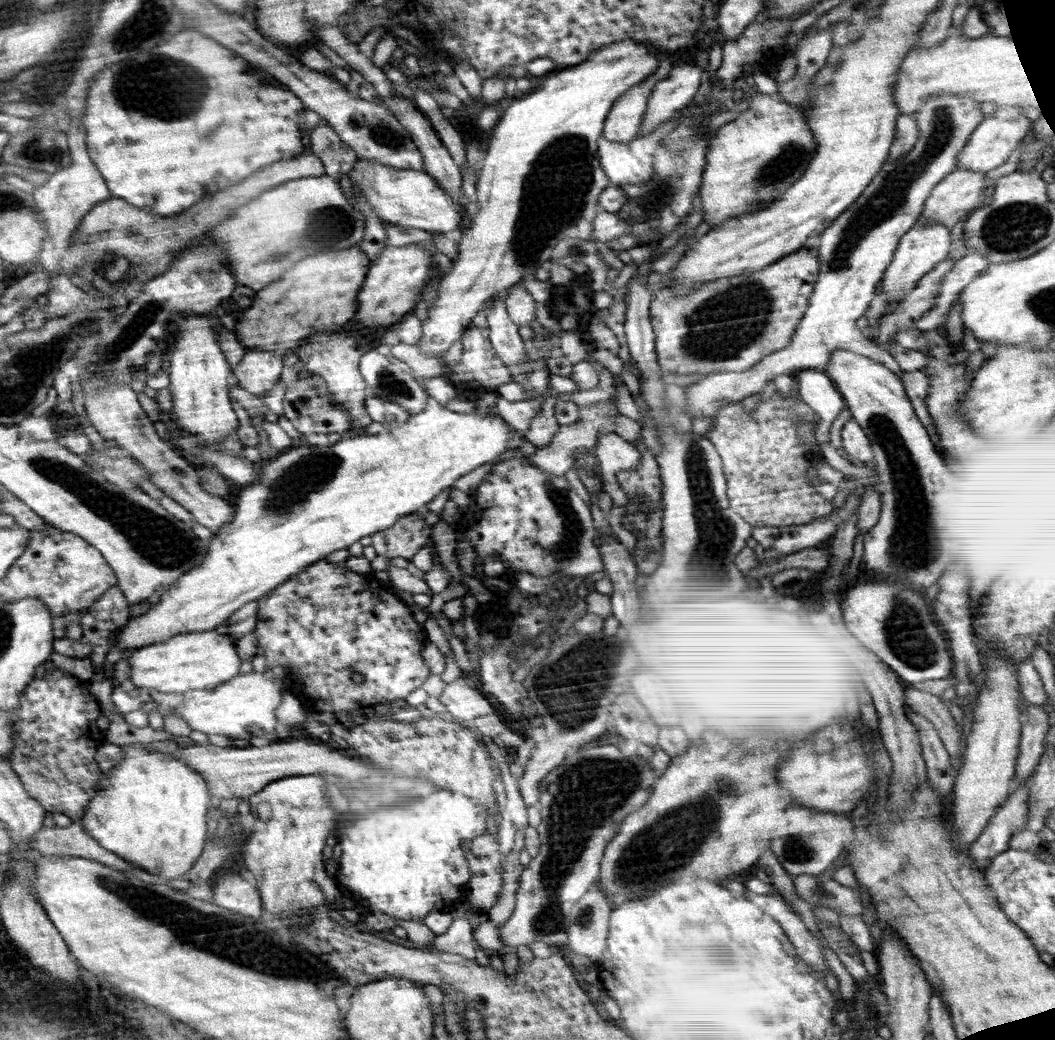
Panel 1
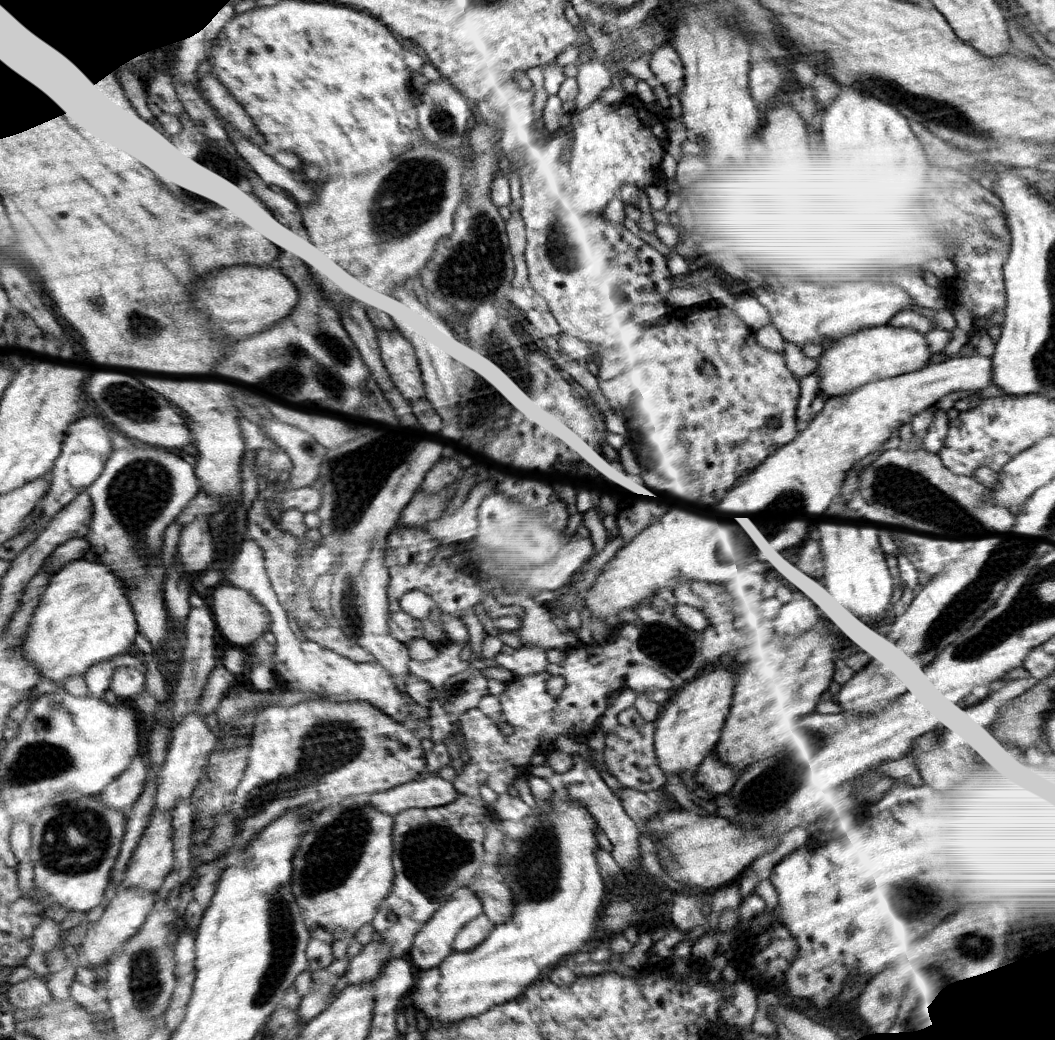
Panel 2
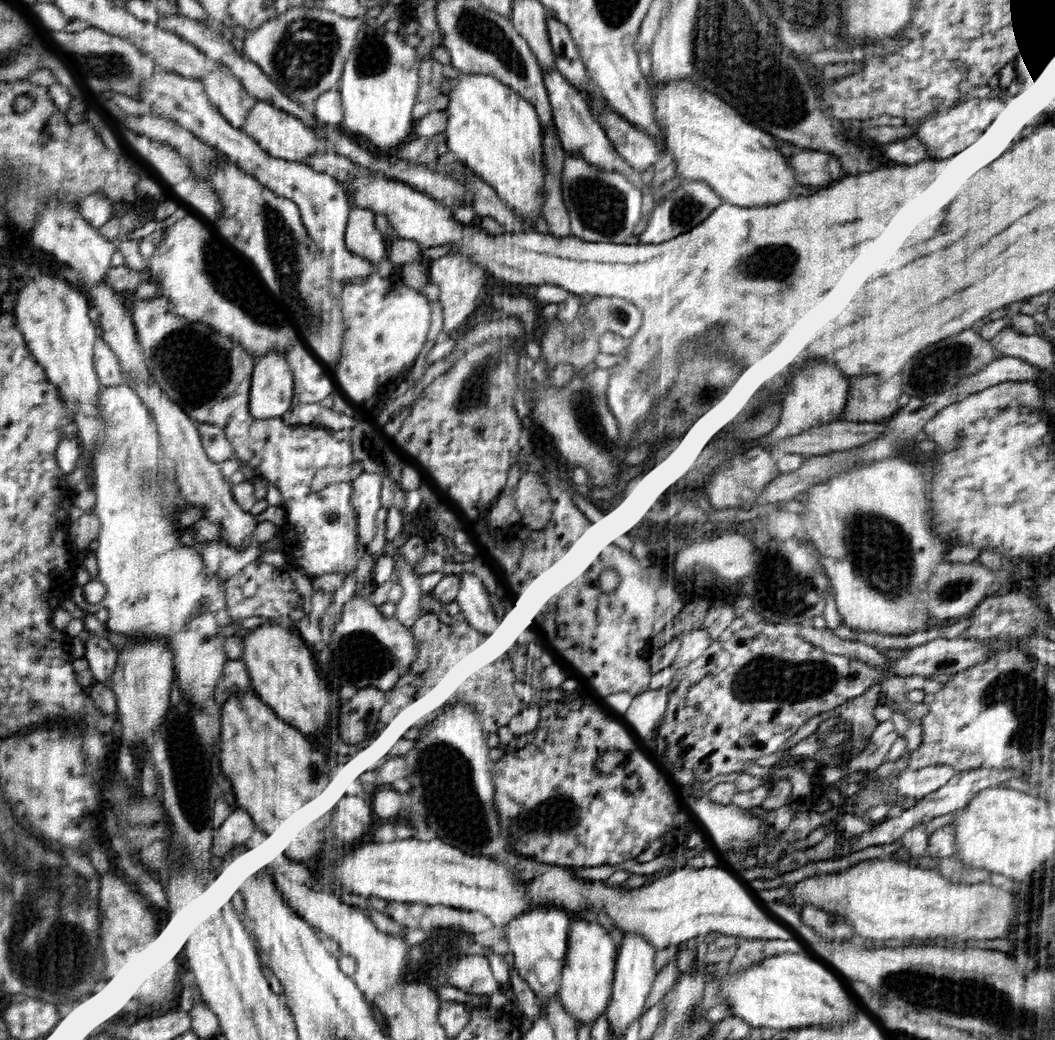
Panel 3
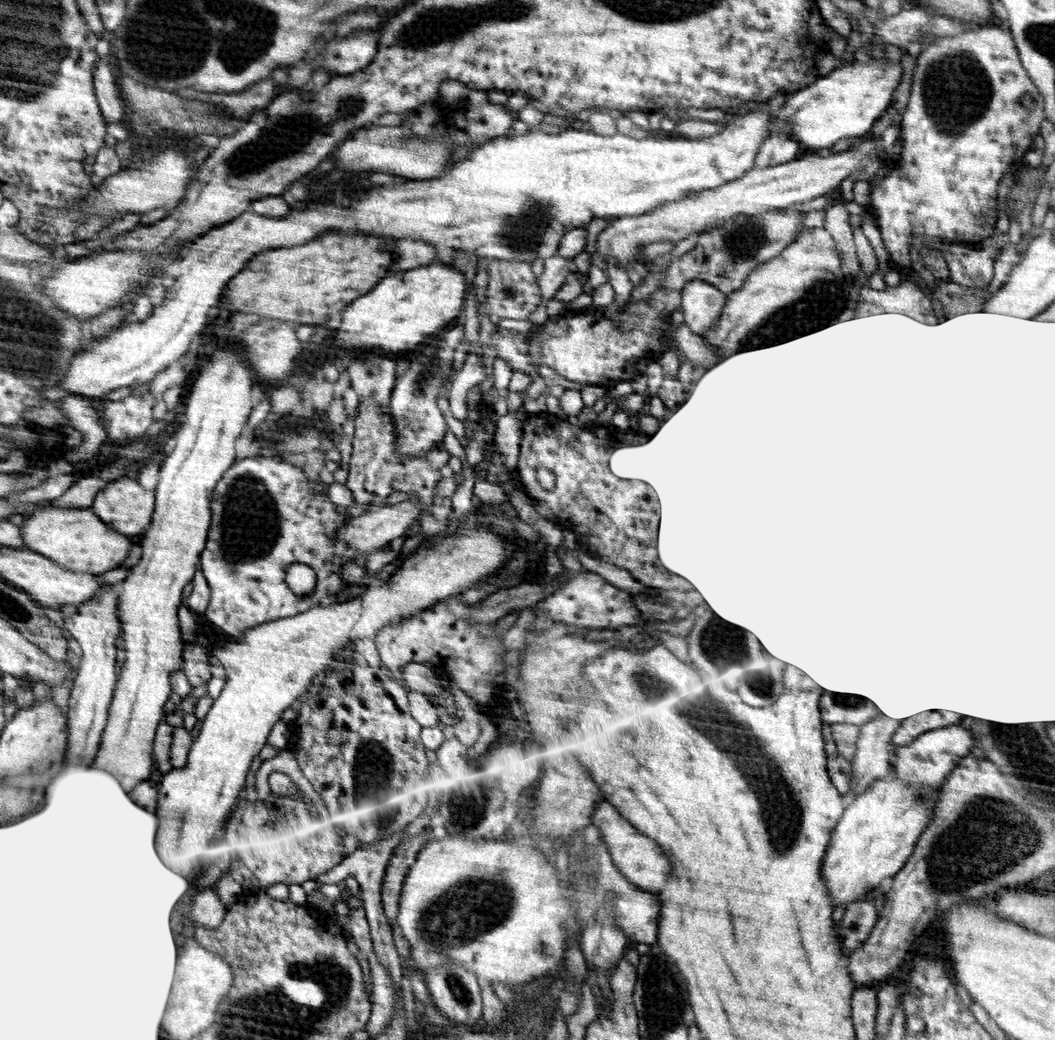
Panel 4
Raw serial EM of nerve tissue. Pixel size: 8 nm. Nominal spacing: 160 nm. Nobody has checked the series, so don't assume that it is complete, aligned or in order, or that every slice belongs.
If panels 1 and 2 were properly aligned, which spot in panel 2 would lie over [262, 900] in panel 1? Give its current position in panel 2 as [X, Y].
[746, 86]

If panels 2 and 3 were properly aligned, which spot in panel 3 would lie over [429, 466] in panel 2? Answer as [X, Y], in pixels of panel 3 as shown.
[570, 466]

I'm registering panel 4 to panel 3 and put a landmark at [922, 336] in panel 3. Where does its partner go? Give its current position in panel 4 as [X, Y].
[702, 969]

